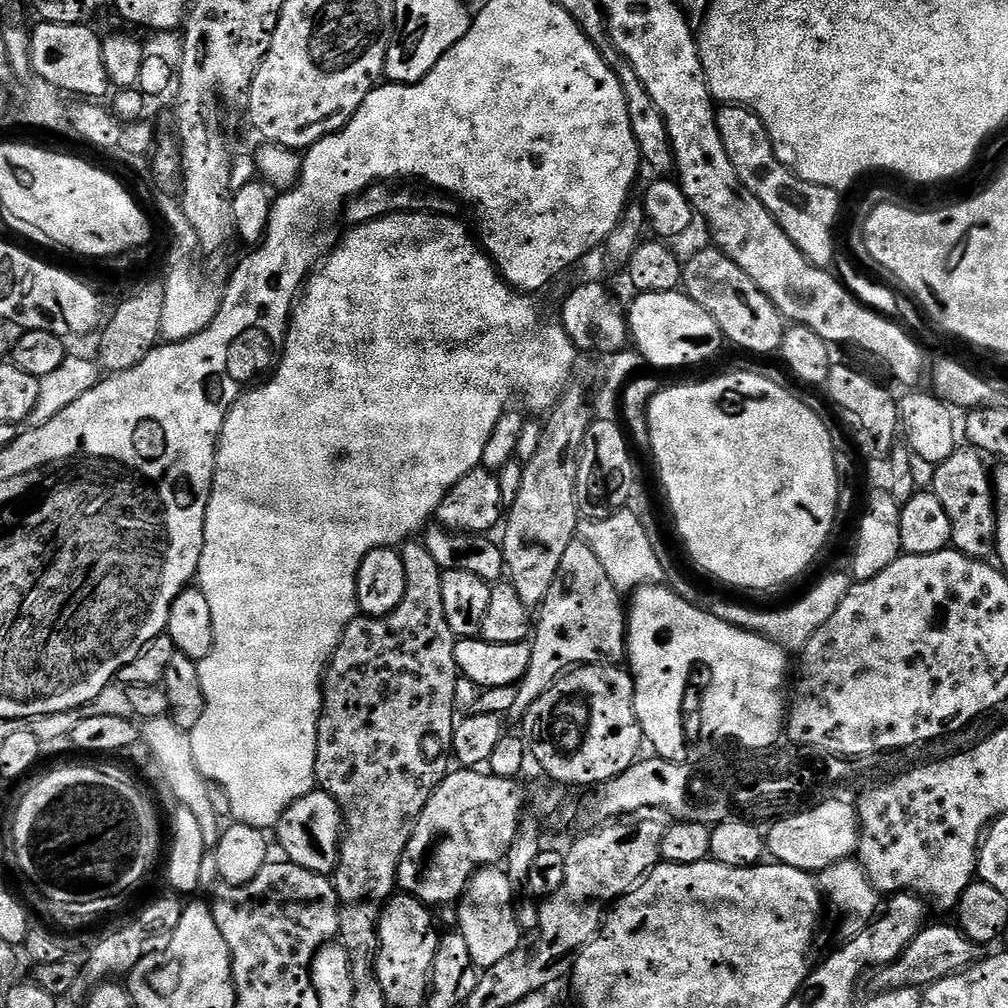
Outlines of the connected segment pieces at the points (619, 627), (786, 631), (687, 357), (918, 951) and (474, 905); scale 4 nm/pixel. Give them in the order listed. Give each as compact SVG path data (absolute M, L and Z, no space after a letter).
M575 539L566 546L562 562L558 562L558 574L550 594L546 594L538 609L538 619L531 637L532 657L529 669L516 688L516 701L510 713L511 719L523 721L528 708L565 672L586 664L623 665L628 650L628 622L626 604L621 593L611 584L606 570L583 539Z
M847 571L832 572L829 576L822 577L797 604L792 604L789 608L782 609L781 612L763 612L760 608L747 608L744 604L715 605L714 611L718 618L739 628L744 628L747 632L756 632L760 636L766 637L767 640L772 640L775 644L780 645L785 652L796 654L808 645L810 638L814 638L814 634L818 634L818 630L822 630L822 626L826 626L826 622L830 622L834 610L838 610L838 606L842 606L842 598L846 598L853 583L854 581Z
M683 290L667 292L666 294L646 294L639 293L635 297L637 300L632 305L627 305L626 315L628 318L628 331L631 343L636 344L638 351L644 355L644 360L648 364L653 364L656 368L688 368L691 364L700 364L703 360L712 360L720 352L720 347L725 347L726 341L724 331L694 302Z
M929 923L893 964L886 965L873 975L876 976L872 980L873 989L918 988L923 990L930 984L938 983L942 978L950 978L954 974L965 972L977 963L981 956L981 945L973 944L971 938L965 932L961 932L955 923Z
M500 866L481 868L472 875L468 889L458 901L460 908L460 925L458 931L466 938L466 946L470 946L470 958L477 969L483 970L502 962L512 952L521 947L522 929L518 919L518 908L512 904L514 885L510 882L507 871Z

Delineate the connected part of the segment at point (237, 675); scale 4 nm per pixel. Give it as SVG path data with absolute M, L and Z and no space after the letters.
M427 210L423 212L398 212L391 216L383 216L377 220L371 220L365 224L355 225L352 232L343 237L340 243L327 253L326 259L313 271L306 281L306 287L299 297L298 303L292 313L291 320L288 321L288 337L284 343L284 356L280 359L280 364L275 372L267 377L259 386L252 386L237 398L236 403L228 409L228 416L224 419L224 425L220 431L220 442L216 446L216 473L212 479L212 493L208 499L208 509L206 510L206 522L204 523L204 545L202 546L202 558L196 571L198 577L198 587L202 594L206 594L206 602L210 602L210 614L212 615L212 625L214 626L214 650L206 658L198 661L198 682L202 682L202 694L204 695L204 709L202 718L190 730L192 745L194 746L194 762L198 770L203 774L204 779L222 786L230 798L231 819L238 824L263 828L265 830L275 829L276 823L282 818L282 814L298 798L310 794L317 787L316 782L316 739L318 738L318 722L320 721L320 710L324 706L324 674L328 670L328 664L332 656L338 650L342 642L342 634L351 620L355 620L358 615L358 605L356 603L356 587L358 586L358 570L372 550L379 548L396 548L405 542L413 539L417 534L423 533L426 525L435 517L438 506L442 498L446 498L448 491L455 486L470 470L481 467L480 459L482 450L486 450L486 442L490 442L490 434L494 434L494 426L498 426L498 418L502 418L504 412L509 411L511 402L515 396L524 399L523 407L529 413L541 412L547 414L551 412L560 397L564 394L564 389L568 387L573 379L572 371L576 368L576 356L578 350L574 342L566 334L563 324L553 322L553 324L543 324L540 321L540 308L535 304L531 295L516 291L511 288L499 272L496 271L495 264L488 256L487 252L480 247L477 237L468 233L468 228L464 224L459 224L459 219L450 216L438 216Z

